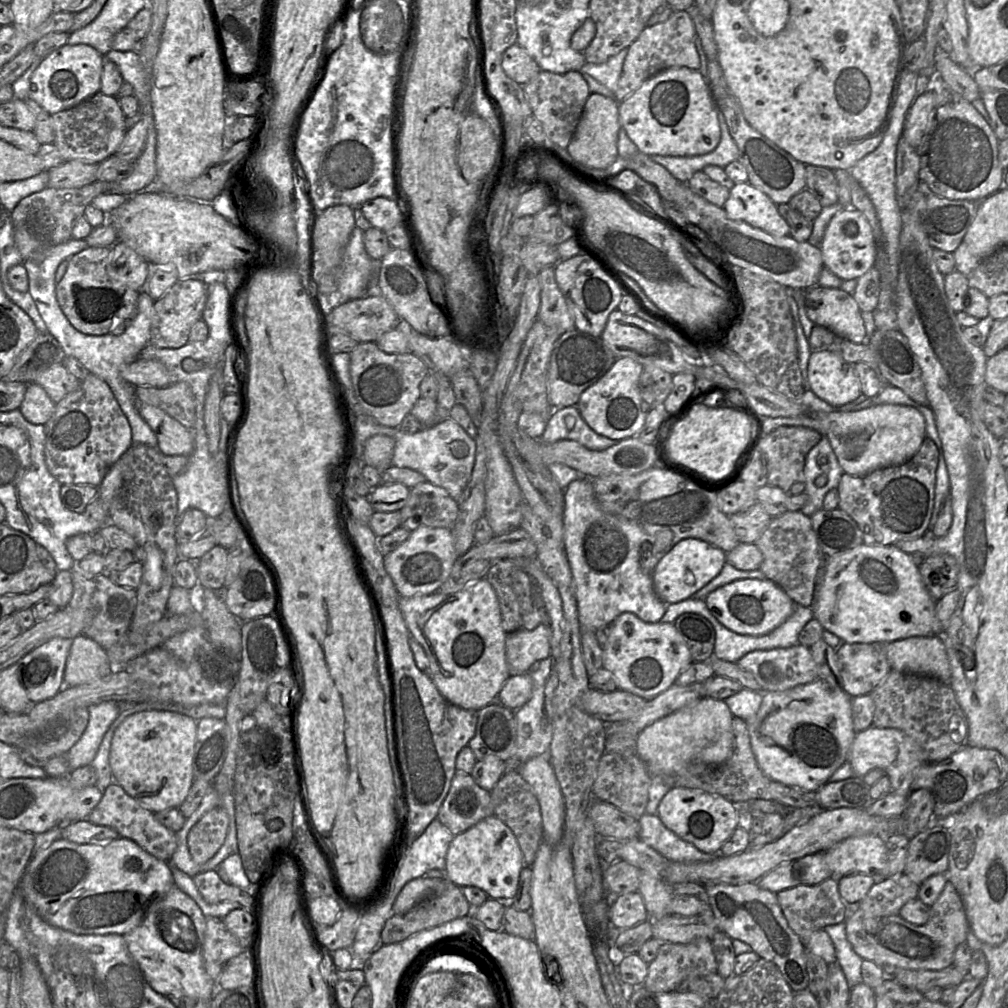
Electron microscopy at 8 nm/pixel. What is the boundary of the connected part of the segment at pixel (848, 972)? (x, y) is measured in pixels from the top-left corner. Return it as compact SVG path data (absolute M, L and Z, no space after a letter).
M844 922L823 928L831 938L836 951L837 963L841 966L849 988L863 982L861 964L863 959L854 951L846 936Z

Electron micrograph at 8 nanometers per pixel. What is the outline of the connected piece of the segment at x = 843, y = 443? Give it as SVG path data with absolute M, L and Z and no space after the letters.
M881 404L851 412L809 414L819 420L843 471L865 476L875 470L909 461L926 438L925 420L914 407Z

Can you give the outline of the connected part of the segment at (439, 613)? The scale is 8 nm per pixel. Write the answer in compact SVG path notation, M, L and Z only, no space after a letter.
M486 578L476 580L474 583L467 583L460 591L452 594L441 594L434 592L429 595L414 596L414 597L401 597L399 598L399 608L404 617L406 626L410 636L415 638L423 647L428 660L429 660L429 676L440 694L450 703L467 710L476 710L485 707L486 705L497 700L498 693L505 684L506 680L510 677L509 669L507 666L505 655L505 637L506 632L502 626L502 617L500 613L500 606L497 595L491 584Z

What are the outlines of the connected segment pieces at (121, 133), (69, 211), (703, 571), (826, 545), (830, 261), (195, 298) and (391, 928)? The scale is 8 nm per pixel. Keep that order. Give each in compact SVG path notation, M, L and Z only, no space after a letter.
M98 92L74 107L51 115L55 132L53 144L59 150L64 162L79 160L99 164L117 152L127 132L125 119L118 99Z
M94 181L80 188L49 188L23 198L11 212L14 228L27 226L29 231L42 243L57 246L72 238L72 228L77 219L93 199L101 194L110 193L113 183Z
M685 538L675 544L655 566L652 573L655 592L666 604L688 599L715 578L726 562L726 552L717 546L700 539Z
M822 508L810 516L818 544L826 555L853 549L864 543L856 522L839 508Z
M844 208L836 213L826 226L819 244L823 265L843 281L858 279L876 260L876 242L867 218L859 210Z
M179 279L158 300L152 308L150 344L159 348L180 348L189 341L189 334L195 322L202 318L208 296L208 286L201 280Z
M447 879L447 888L441 895L419 903L403 915L390 917L381 932L382 942L401 942L422 930L473 915L474 907L467 901L460 888Z

